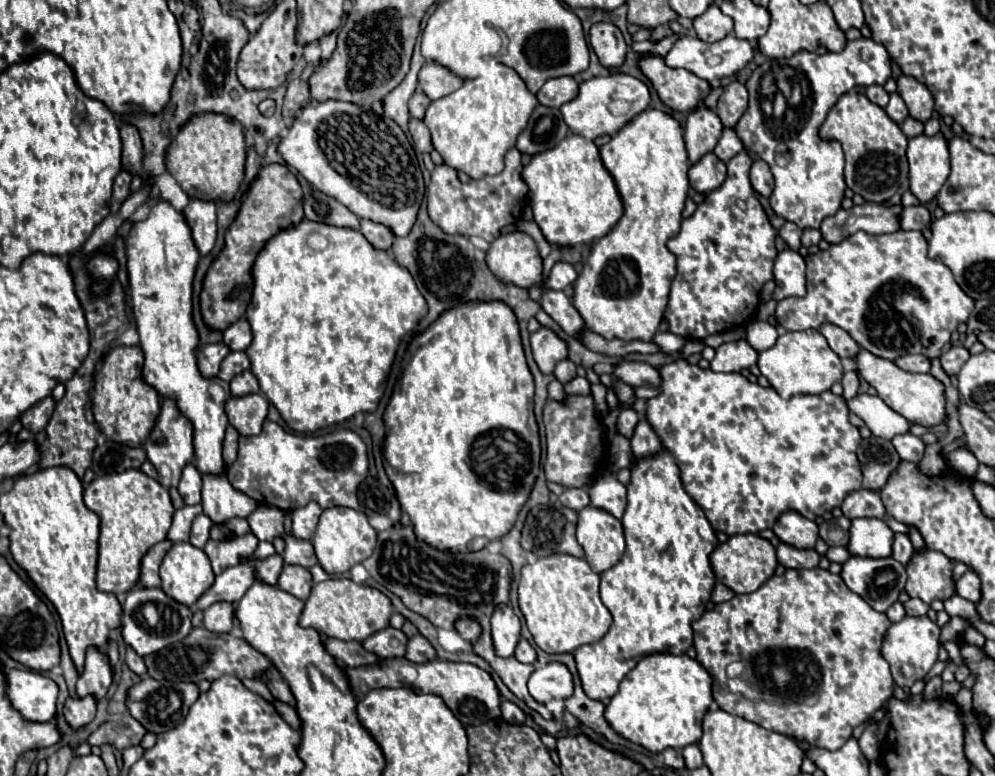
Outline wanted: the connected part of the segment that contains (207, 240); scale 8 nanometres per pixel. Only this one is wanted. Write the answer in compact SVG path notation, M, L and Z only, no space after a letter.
M191 199L191 203L183 211L183 215L185 215L187 225L191 227L191 237L193 237L193 243L197 247L199 255L205 257L213 249L215 235L217 235L215 203Z

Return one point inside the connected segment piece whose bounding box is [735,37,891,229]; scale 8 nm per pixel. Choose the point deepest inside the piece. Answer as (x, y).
(789, 98)

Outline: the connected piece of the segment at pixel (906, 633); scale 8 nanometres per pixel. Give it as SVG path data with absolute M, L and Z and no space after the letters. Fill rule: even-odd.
M903 617L901 621L893 623L887 629L881 645L881 655L891 665L891 675L899 687L911 687L915 681L923 679L935 665L937 651L939 651L939 627L929 617ZM901 663L911 663L915 667L915 675L911 679L905 679L901 675Z

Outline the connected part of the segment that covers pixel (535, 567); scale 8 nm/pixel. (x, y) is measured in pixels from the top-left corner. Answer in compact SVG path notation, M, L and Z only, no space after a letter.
M549 555L521 569L519 609L535 643L545 653L573 653L581 645L599 641L611 627L611 613L599 599L599 575L585 559Z

